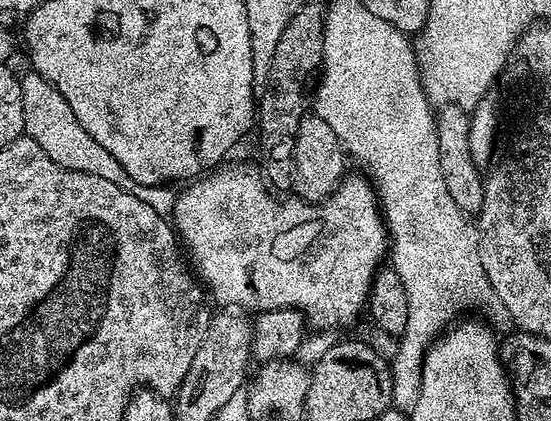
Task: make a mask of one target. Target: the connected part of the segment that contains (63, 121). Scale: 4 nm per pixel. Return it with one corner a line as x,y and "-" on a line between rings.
30,69
27,72
27,75
21,76
25,134
36,141
36,145
40,145
40,149
44,149
44,153
48,153
52,161
56,161
56,165
80,173
92,173
92,177
104,177
104,181
120,185
120,189
132,193
132,197
140,197
144,205
152,205
156,213
169,216
173,212
176,195
175,192
170,192
173,190
169,186
153,187
132,181
132,177
124,173
120,161
116,161
116,157
112,157
112,153
108,153
104,145
99,145
96,137
92,137
88,129
80,125
80,121
76,121
76,113
72,113
72,105
64,101
60,89
56,89
56,85
49,83
39,71

